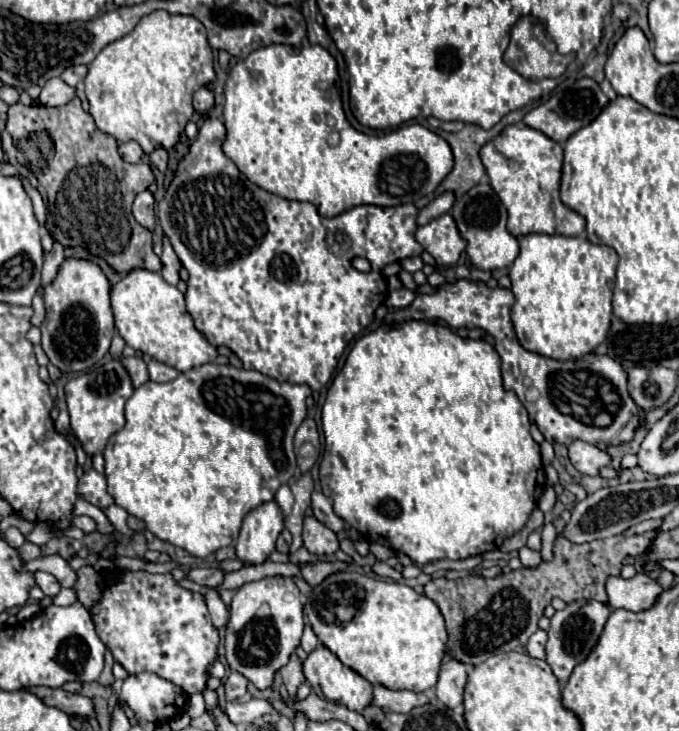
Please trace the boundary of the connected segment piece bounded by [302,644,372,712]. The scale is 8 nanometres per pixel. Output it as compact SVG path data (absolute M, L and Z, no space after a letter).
M318 644L316 650L312 650L308 654L308 658L302 662L302 670L304 670L304 676L310 682L312 690L318 696L324 696L326 700L332 700L332 702L338 702L338 704L348 704L348 708L356 708L358 712L362 712L368 706L368 700L372 700L372 684L368 680L364 680L358 672L344 666L338 660L338 656L332 654L322 644Z

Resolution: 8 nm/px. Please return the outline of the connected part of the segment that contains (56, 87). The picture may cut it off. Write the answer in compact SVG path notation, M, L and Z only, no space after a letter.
M50 78L40 96L38 96L38 102L42 106L64 106L68 104L68 100L72 100L76 94L74 94L74 88L68 86L62 78Z

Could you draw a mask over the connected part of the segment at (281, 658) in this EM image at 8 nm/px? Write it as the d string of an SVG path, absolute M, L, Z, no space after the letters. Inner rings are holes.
M274 576L248 582L236 590L230 604L230 622L226 626L226 660L230 670L244 674L258 690L272 686L274 672L288 664L290 654L300 644L304 618L300 590L292 578Z

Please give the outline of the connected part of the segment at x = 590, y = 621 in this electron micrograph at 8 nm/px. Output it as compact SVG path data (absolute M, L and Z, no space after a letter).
M582 600L582 602L570 602L564 610L556 610L556 614L550 620L548 630L548 644L546 644L546 662L552 666L552 672L556 678L564 684L568 676L572 674L572 668L580 664L588 656L588 652L596 646L596 640L600 638L600 632L610 616L610 608L596 600Z

